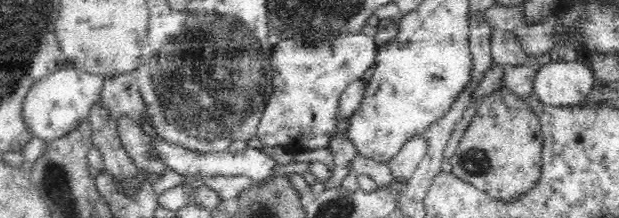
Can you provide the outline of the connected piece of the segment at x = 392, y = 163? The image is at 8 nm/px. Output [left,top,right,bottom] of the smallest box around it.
[387,135,428,177]

